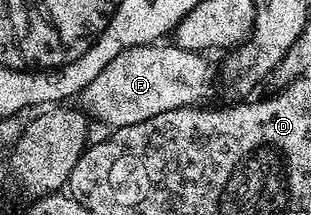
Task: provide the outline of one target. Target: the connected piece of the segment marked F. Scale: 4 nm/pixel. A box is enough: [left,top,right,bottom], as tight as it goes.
[79,42,212,129]

